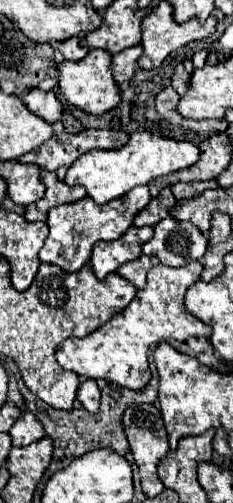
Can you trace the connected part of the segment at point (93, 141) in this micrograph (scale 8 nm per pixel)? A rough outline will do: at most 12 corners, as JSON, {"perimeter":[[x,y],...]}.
{"perimeter":[[62,122],[46,144],[18,160],[58,174],[84,152],[122,148],[128,134],[80,130],[66,134]]}

